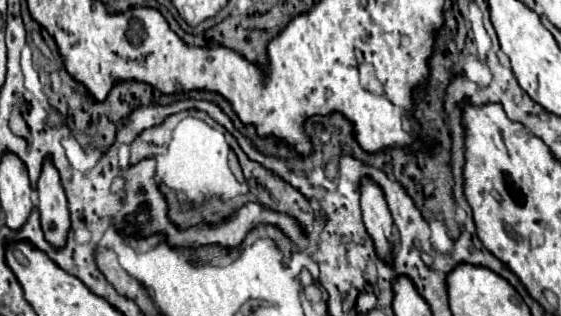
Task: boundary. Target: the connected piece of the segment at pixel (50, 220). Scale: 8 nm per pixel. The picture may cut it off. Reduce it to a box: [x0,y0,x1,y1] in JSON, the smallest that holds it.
[36,158,70,248]

